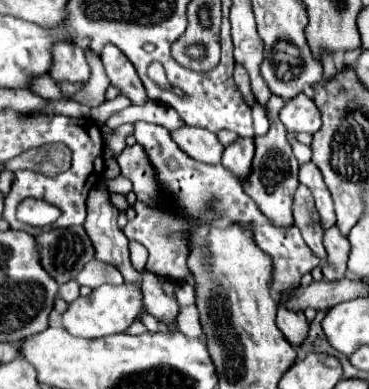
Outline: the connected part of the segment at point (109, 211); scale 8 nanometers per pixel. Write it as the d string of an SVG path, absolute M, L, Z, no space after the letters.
M96 184L92 190L90 190L90 196L86 200L86 210L88 210L88 216L86 216L86 222L84 222L84 228L88 232L88 236L92 238L94 242L94 248L96 248L96 258L98 260L104 260L112 266L116 266L122 276L124 276L124 282L126 284L142 284L142 272L134 270L132 264L130 264L130 258L128 258L128 238L124 236L124 232L118 228L116 224L116 218L118 218L118 208L112 206L110 202L110 196L108 196L108 190L104 184Z

